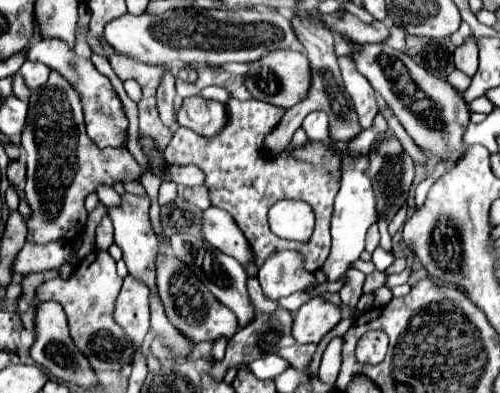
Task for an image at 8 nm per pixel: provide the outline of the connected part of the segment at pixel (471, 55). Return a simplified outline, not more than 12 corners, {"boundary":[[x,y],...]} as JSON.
{"boundary":[[472,39],[454,51],[458,71],[472,77],[478,69],[478,47]]}

